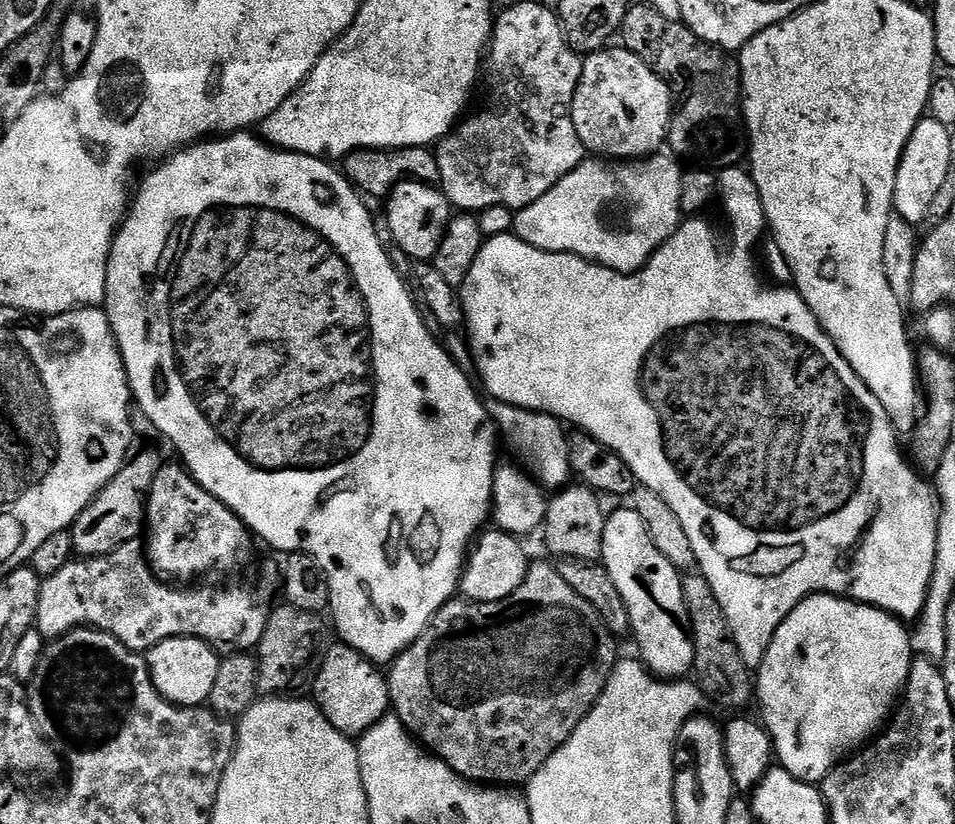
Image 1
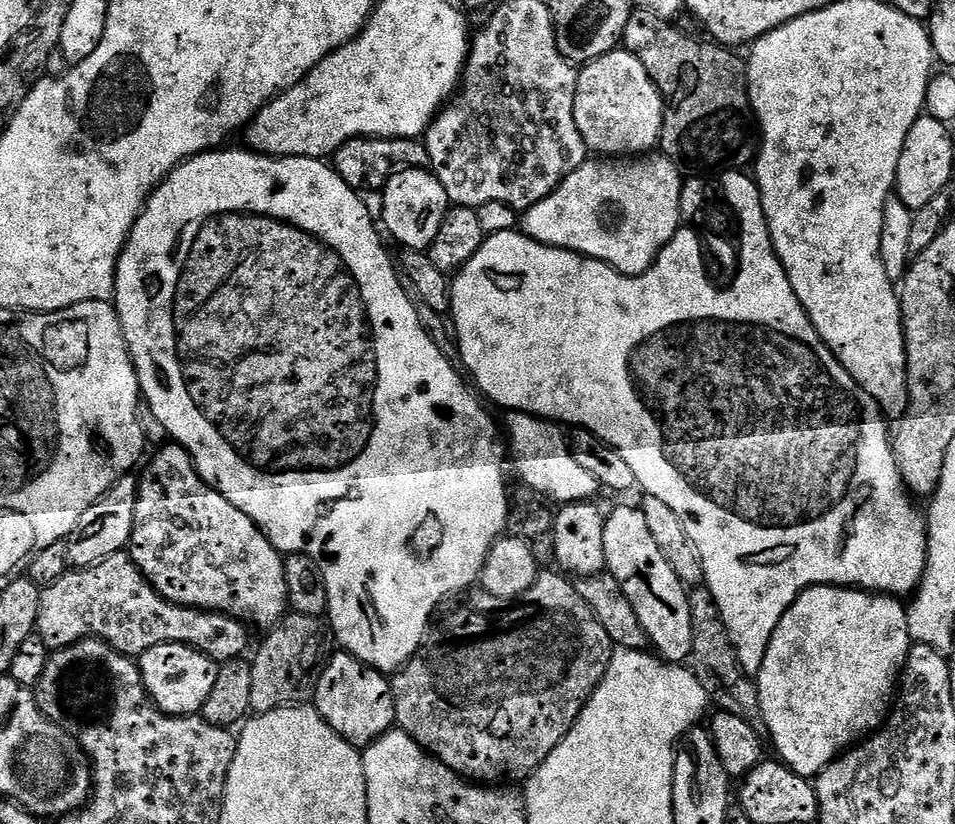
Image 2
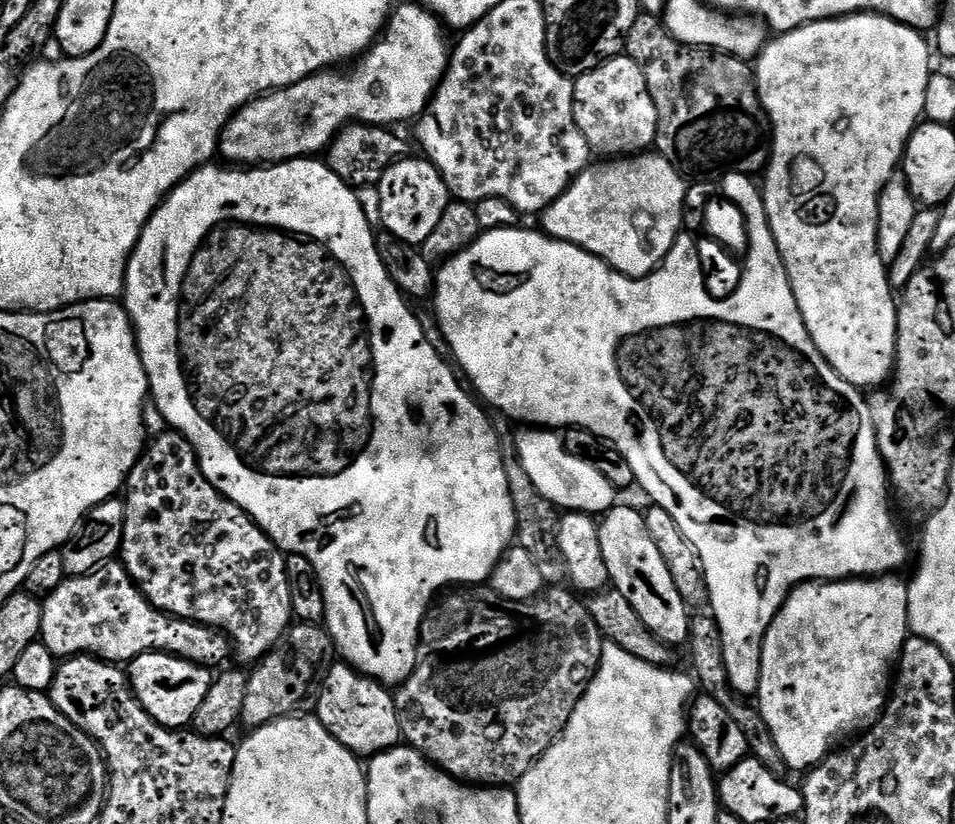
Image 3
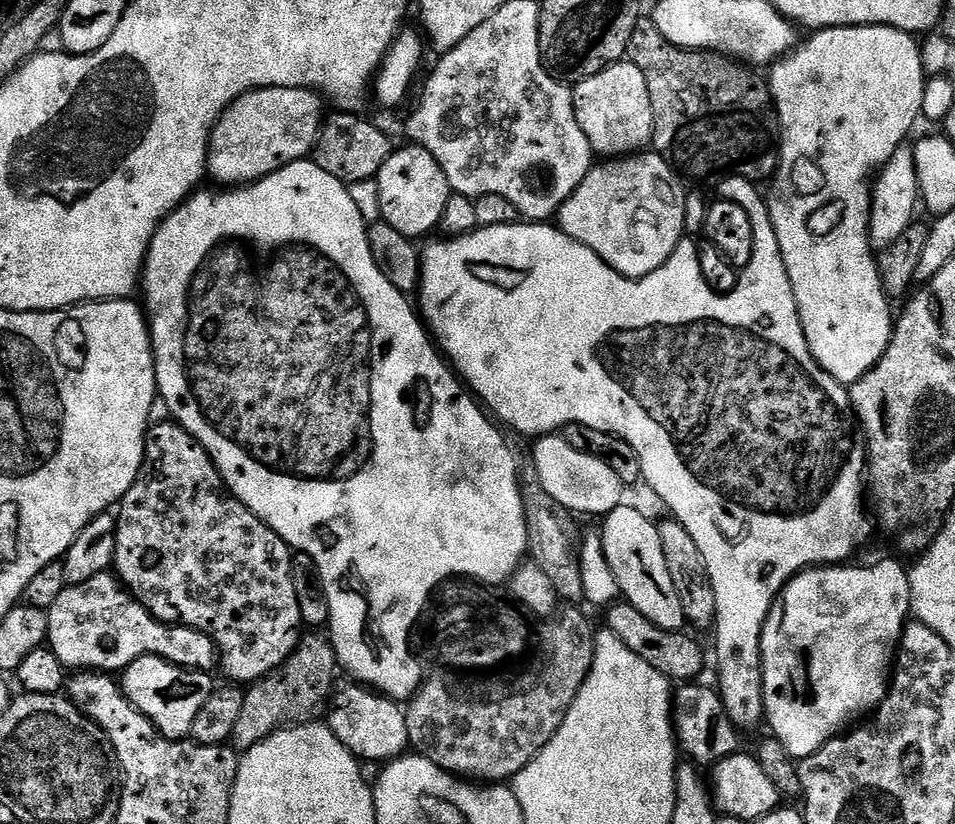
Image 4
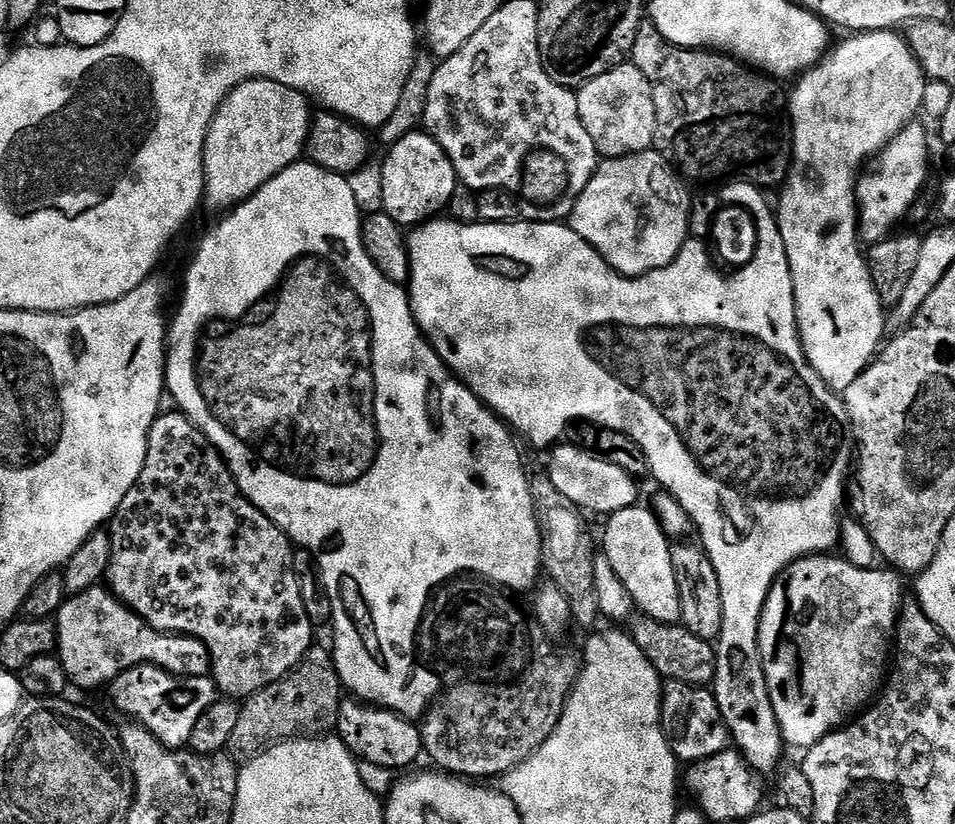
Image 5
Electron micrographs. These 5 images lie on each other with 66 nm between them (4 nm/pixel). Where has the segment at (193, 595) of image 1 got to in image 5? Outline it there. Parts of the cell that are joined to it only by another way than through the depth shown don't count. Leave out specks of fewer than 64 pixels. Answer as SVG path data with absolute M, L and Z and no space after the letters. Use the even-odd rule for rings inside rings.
M97 586L69 596L56 611L55 651L69 681L80 688L111 685L126 670L139 664L153 664L175 676L198 678L212 670L210 650L198 638L154 630L138 613L130 611L111 590Z

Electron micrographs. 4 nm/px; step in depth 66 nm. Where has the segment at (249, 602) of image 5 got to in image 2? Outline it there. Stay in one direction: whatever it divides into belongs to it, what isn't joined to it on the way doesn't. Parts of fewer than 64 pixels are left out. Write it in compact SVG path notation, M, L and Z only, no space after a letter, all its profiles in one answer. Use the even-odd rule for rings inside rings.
M168 442L159 449L160 452L144 468L144 473L139 473L136 486L136 510L134 512L134 530L127 546L127 553L132 561L138 566L138 570L154 586L154 590L162 598L166 598L172 604L180 604L184 608L203 608L205 612L221 612L223 616L232 616L235 620L242 620L249 626L270 630L275 624L280 623L289 611L288 591L286 590L286 570L284 569L285 557L264 536L264 531L250 519L234 502L230 502L213 485L207 484L202 477L196 473L192 460L188 457L185 448L181 448L175 442ZM163 644L138 657L148 699L166 716L195 716L203 713L206 698L218 678L220 665L188 644Z

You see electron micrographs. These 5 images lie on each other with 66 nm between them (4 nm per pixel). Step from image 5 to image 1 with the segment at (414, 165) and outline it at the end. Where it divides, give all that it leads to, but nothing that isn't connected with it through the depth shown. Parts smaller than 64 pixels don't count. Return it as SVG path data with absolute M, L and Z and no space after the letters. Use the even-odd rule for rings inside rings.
M407 179L387 197L386 204L388 204L386 209L388 225L392 231L395 247L406 250L406 254L411 256L413 261L431 261L438 248L442 246L447 226L454 217L454 209L448 203L443 191L439 187Z

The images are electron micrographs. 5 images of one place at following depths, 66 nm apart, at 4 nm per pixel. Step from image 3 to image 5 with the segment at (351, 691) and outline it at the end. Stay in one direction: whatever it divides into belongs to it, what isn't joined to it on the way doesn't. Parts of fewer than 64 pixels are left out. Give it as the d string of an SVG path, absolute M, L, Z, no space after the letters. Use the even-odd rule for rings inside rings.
M355 698L341 699L334 732L357 761L376 768L408 768L424 752L420 729L409 717Z

